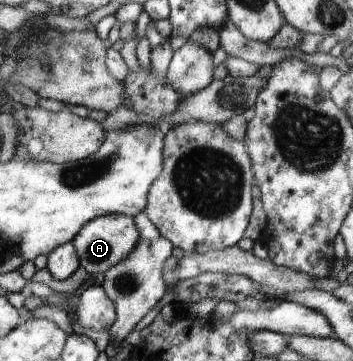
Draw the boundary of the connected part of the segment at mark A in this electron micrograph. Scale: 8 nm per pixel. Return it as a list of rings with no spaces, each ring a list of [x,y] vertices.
[[[105,215],[91,219],[71,242],[76,248],[80,265],[87,273],[102,275],[129,257],[131,251],[140,243],[140,231],[132,216]]]

